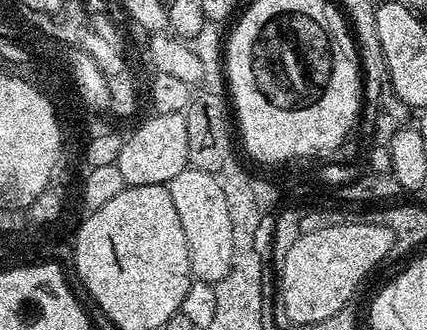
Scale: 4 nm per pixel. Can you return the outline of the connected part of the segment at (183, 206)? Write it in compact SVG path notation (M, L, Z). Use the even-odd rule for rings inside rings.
M188 165L181 173L177 173L177 177L171 179L169 190L173 205L177 205L177 217L181 217L181 225L185 229L191 254L191 274L196 280L214 282L217 275L227 274L236 258L234 233L231 225L220 225L209 217L205 201L201 205L201 177L201 169Z

